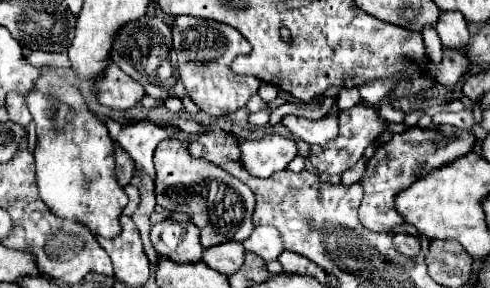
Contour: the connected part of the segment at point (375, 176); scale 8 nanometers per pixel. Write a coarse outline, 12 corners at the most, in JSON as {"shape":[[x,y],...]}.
{"shape":[[421,128],[377,146],[359,184],[359,220],[373,232],[399,224],[393,196],[473,150],[463,130],[431,144]]}

